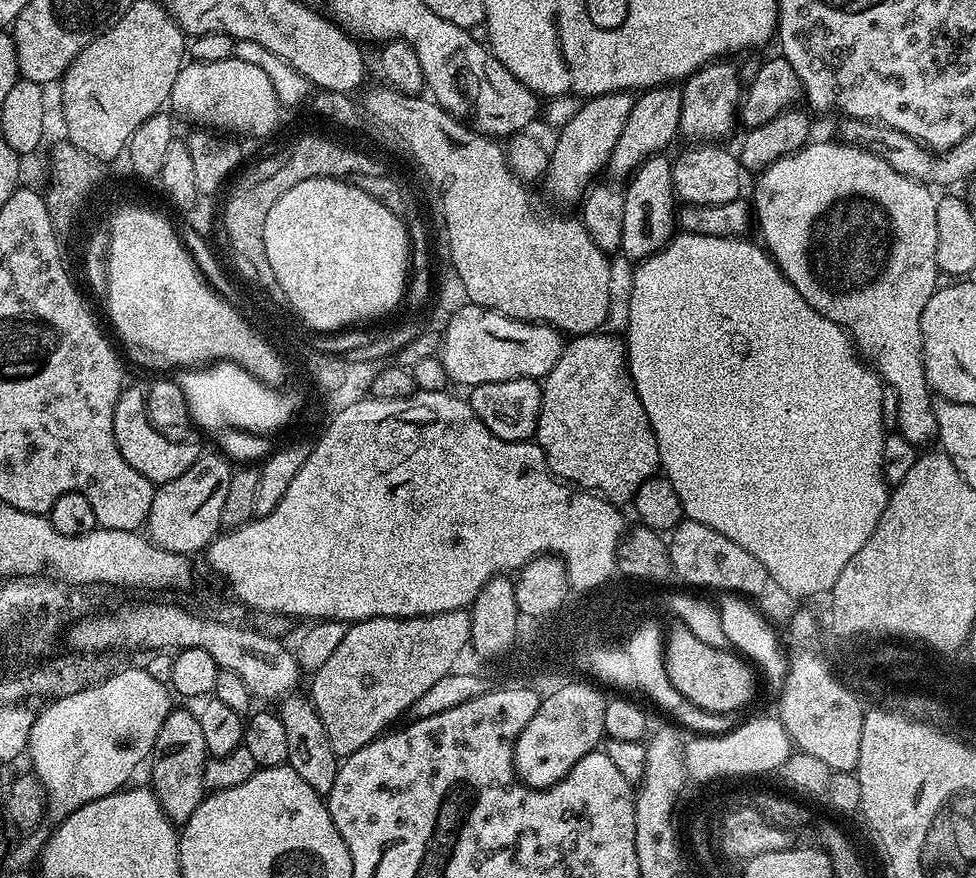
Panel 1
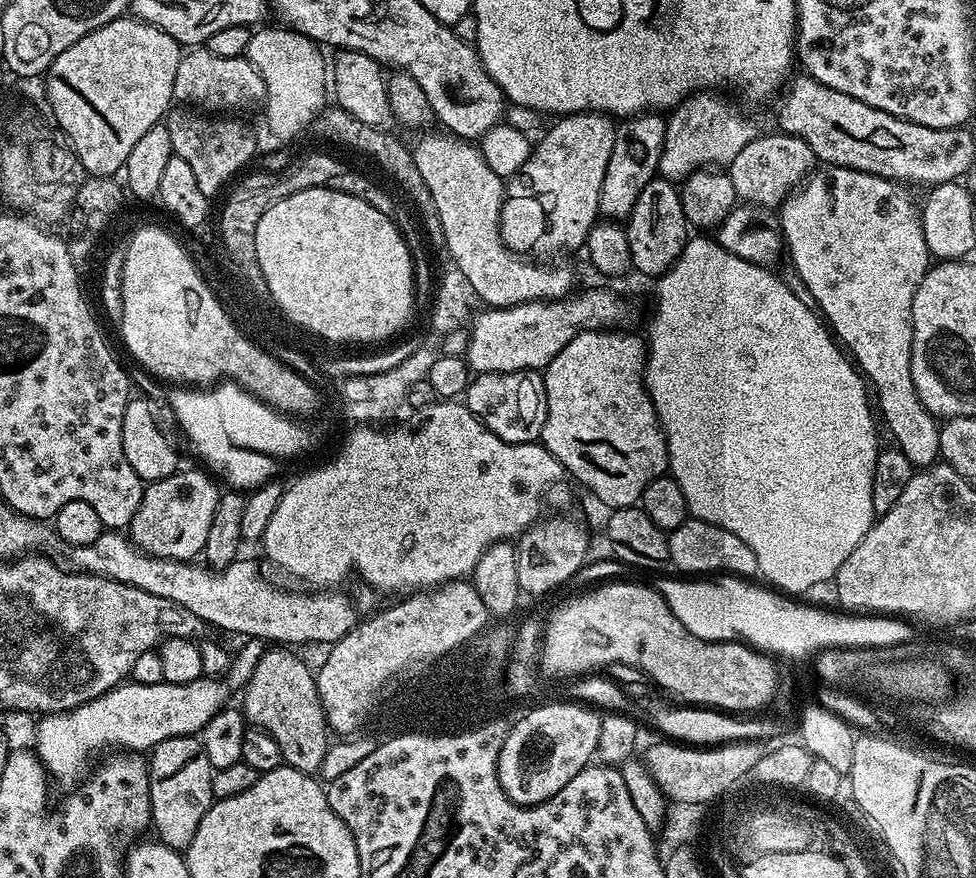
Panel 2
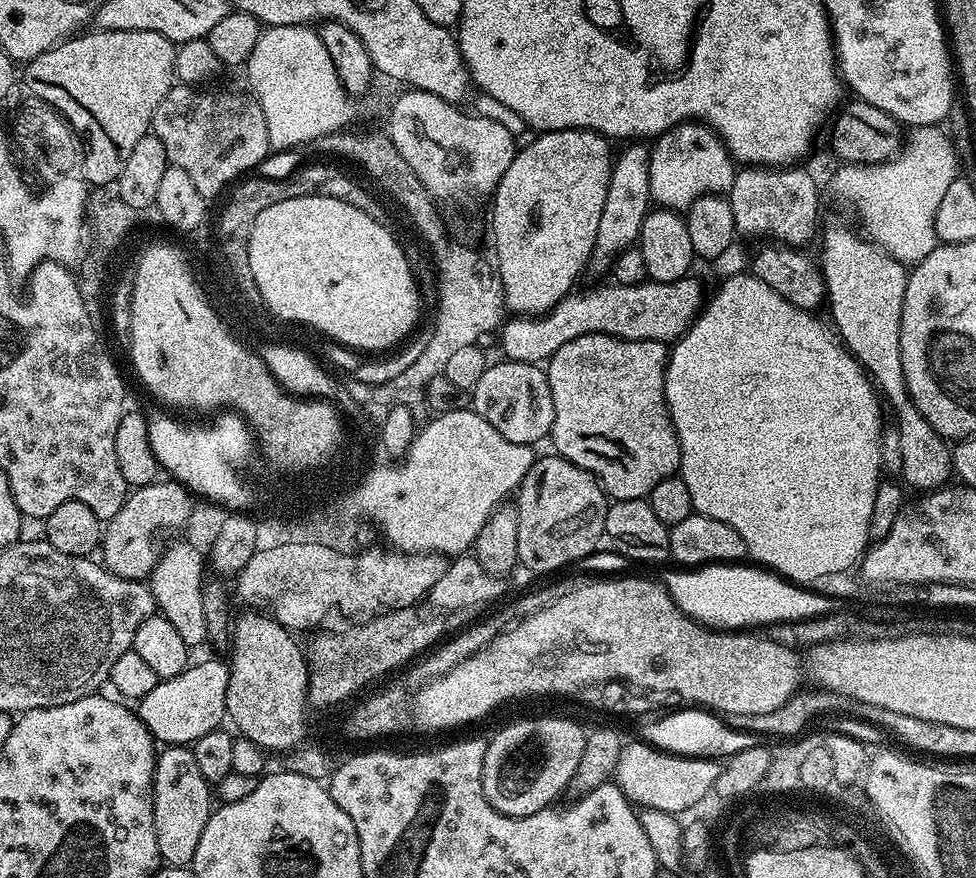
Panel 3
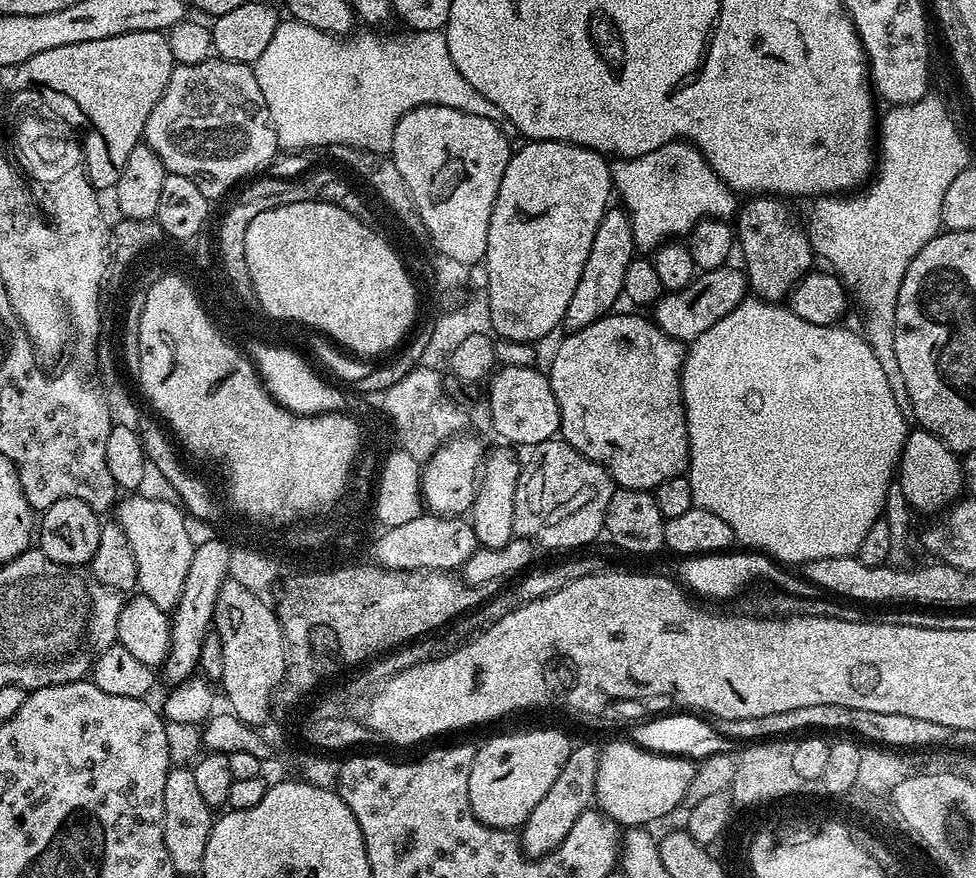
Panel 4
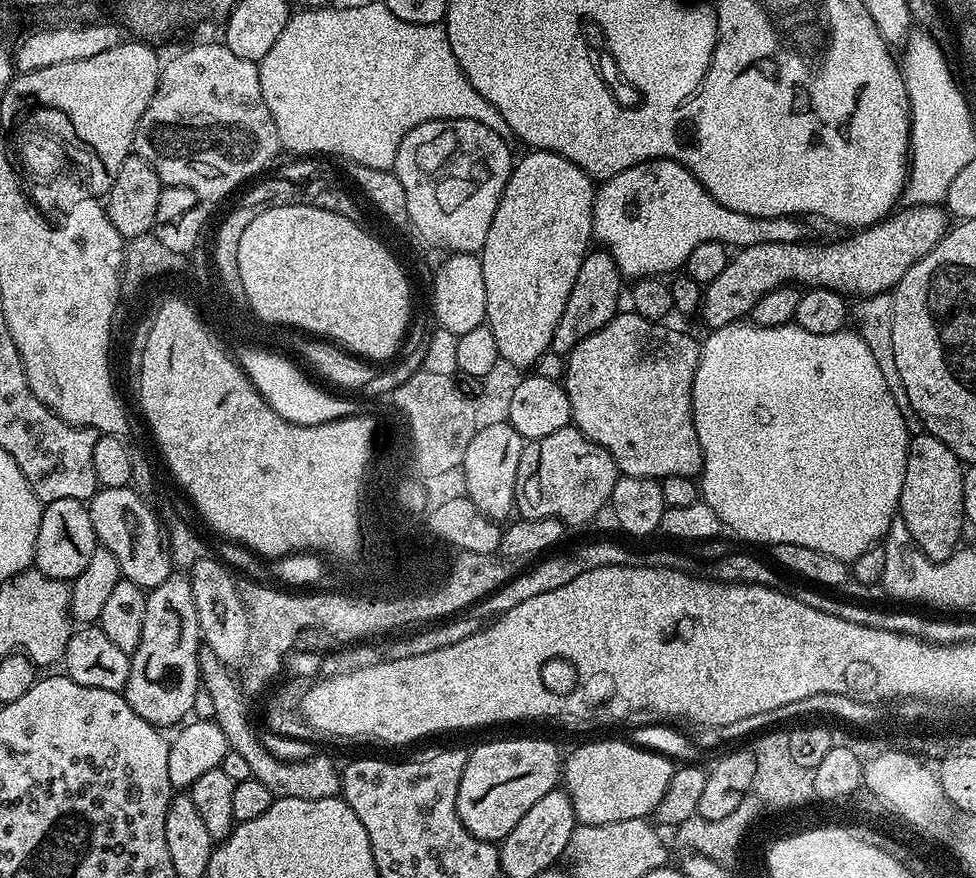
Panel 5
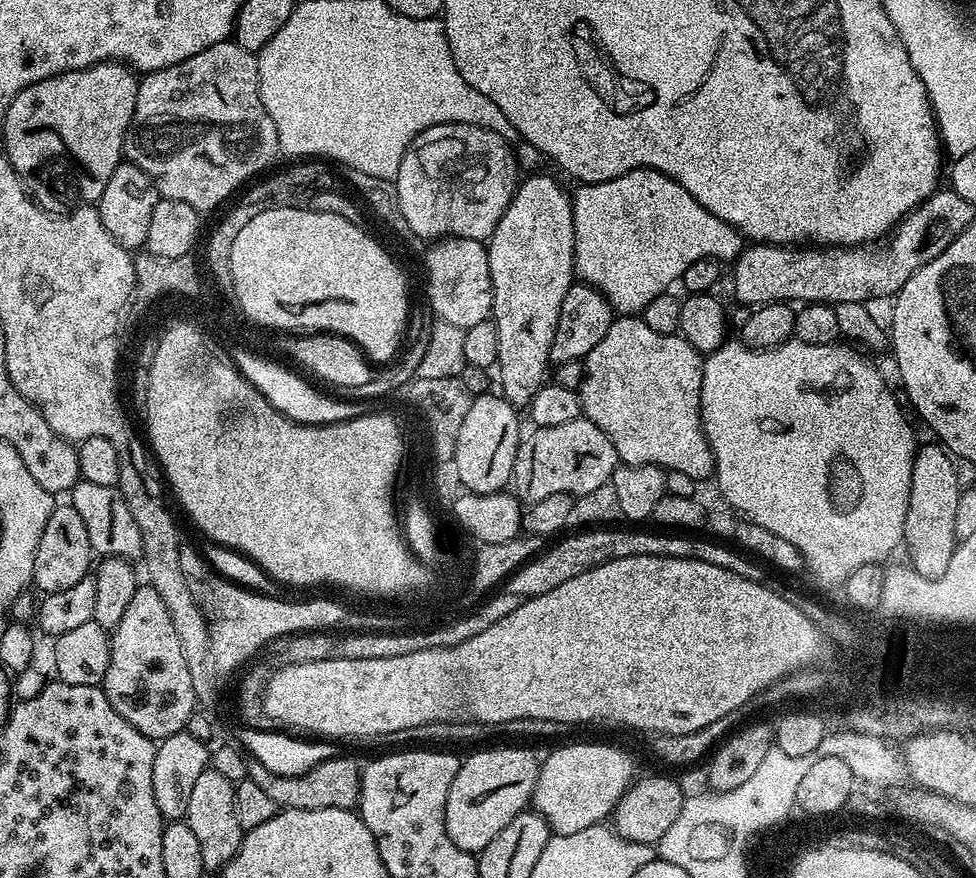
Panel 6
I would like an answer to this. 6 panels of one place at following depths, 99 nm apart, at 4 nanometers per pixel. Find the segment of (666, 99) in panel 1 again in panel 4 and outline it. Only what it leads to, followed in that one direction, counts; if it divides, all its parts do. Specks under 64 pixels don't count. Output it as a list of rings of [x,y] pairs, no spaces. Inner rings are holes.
[[[620,206],[609,207],[602,222],[598,222],[598,231],[594,233],[594,242],[590,246],[590,258],[586,258],[586,266],[582,266],[582,278],[578,278],[578,290],[574,290],[570,306],[566,306],[563,327],[568,332],[582,331],[586,326],[609,315],[615,309],[612,307],[616,303],[621,303],[626,282],[626,266],[630,266],[637,252],[627,211]]]

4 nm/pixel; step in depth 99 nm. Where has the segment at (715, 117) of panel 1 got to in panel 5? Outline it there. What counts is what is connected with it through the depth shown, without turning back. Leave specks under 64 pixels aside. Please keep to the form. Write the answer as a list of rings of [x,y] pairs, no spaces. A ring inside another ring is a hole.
[[[654,159],[645,164],[630,166],[597,187],[594,206],[592,207],[592,234],[614,258],[616,269],[621,277],[632,276],[633,281],[646,276],[663,277],[664,272],[676,274],[687,265],[694,246],[702,246],[702,242],[718,242],[733,249],[748,248],[751,244],[767,244],[769,242],[804,242],[809,239],[812,228],[807,219],[798,216],[778,216],[775,220],[754,218],[742,214],[738,210],[730,210],[722,206],[710,195],[677,160]]]

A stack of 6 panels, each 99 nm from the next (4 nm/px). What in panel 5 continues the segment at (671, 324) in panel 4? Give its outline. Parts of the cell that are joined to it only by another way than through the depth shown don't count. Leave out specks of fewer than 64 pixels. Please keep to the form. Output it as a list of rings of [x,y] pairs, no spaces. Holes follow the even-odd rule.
[[[917,204],[904,211],[859,229],[849,235],[852,236],[849,240],[838,244],[769,242],[739,249],[729,259],[726,270],[703,289],[699,315],[704,315],[707,327],[712,330],[735,324],[751,313],[758,298],[785,286],[832,288],[848,298],[891,293],[906,270],[926,258],[950,227],[950,213],[944,204]]]

